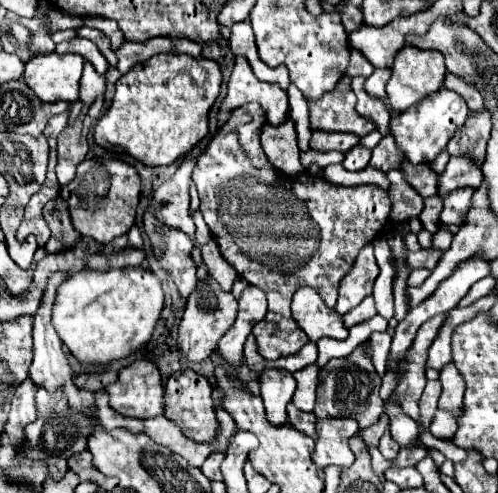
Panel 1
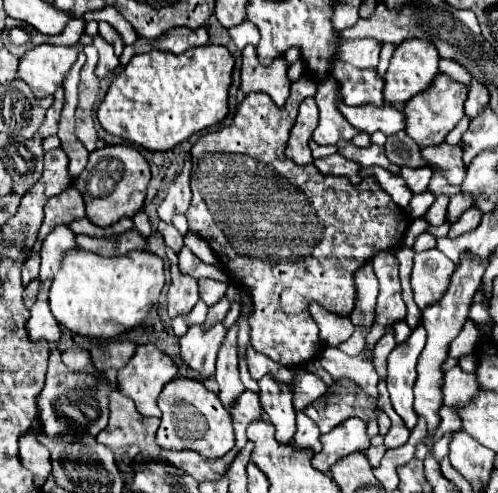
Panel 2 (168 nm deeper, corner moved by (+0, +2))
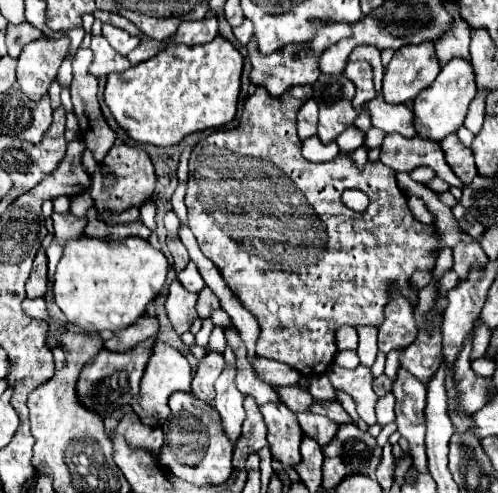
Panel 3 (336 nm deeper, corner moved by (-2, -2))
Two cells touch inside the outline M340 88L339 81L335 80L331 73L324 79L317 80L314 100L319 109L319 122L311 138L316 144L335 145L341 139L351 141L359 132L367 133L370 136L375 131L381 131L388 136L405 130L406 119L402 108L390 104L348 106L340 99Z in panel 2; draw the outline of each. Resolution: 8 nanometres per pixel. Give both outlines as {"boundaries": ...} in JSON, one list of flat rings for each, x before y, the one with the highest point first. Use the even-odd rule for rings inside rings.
{"boundaries":[[[331,73,317,80,314,100,319,109,319,122,311,139,318,145,335,145,341,139,351,141,359,133,339,112,340,88]],[[340,99,338,108,342,116,346,117,357,131,367,133,369,136,375,131,381,131,387,136,393,135,393,133,405,130,406,127,405,113,402,108,394,105,348,106]]]}

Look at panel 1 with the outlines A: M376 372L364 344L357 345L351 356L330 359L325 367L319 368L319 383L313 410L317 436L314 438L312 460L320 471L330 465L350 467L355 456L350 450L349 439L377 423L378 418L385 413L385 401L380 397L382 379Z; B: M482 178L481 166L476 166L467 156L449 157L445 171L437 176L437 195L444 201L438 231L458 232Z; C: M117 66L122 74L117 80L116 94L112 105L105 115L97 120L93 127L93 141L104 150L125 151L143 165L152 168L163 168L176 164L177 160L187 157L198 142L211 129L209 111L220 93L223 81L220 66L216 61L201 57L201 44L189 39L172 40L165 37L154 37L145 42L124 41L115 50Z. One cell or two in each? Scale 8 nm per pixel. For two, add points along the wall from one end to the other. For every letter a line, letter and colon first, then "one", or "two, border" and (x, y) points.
A: two, border (316, 418), (351, 417), (357, 423), (360, 430)
B: two, border (474, 190), (471, 187), (459, 187), (452, 190), (443, 200)
C: two, border (201, 57), (185, 53), (155, 54), (122, 75)

